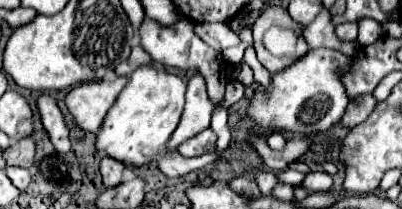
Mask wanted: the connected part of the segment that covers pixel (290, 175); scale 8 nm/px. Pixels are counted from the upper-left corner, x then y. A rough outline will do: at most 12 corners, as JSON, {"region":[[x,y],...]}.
{"region":[[291,169],[277,173],[281,183],[297,187],[305,175]]}

